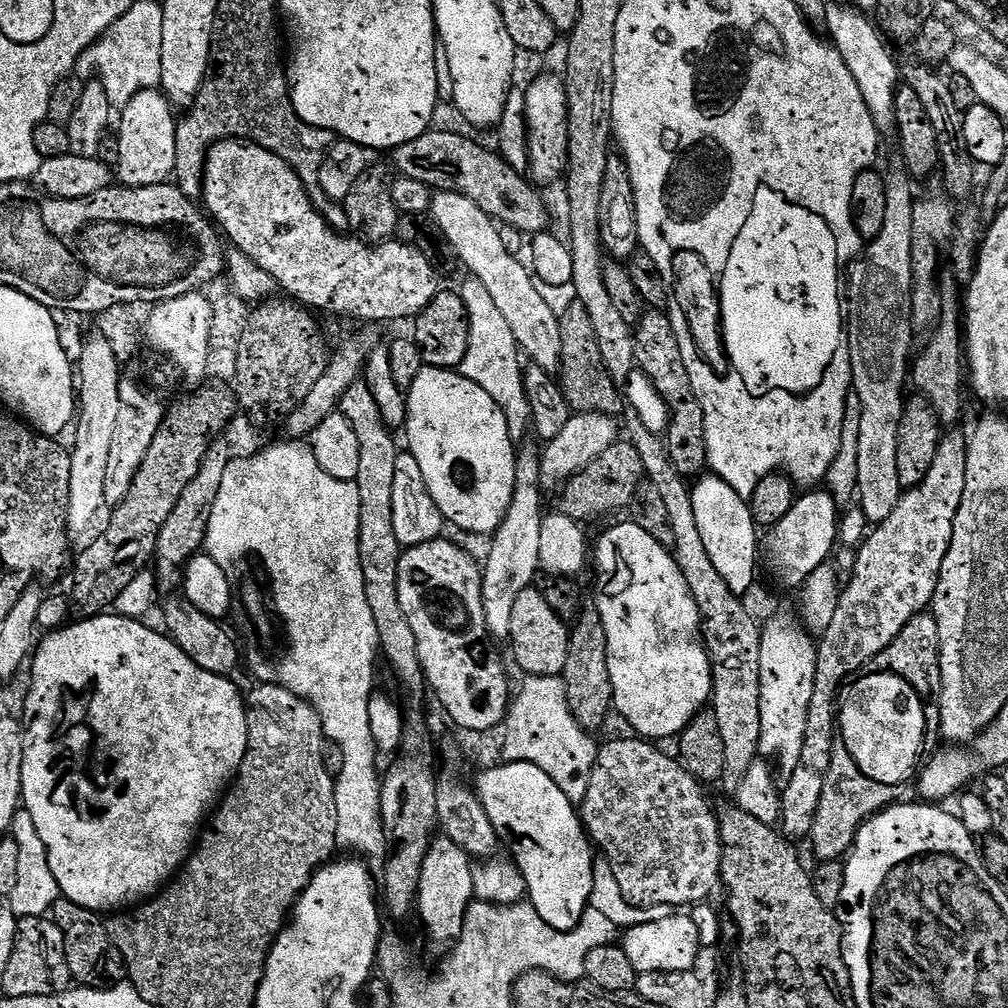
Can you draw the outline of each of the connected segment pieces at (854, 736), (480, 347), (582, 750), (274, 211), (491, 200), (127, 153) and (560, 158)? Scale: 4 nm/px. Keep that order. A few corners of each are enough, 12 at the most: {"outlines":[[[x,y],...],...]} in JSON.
{"outlines":[[[841,691],[838,736],[866,778],[899,789],[928,728],[915,694]],[[486,286],[458,288],[469,345],[458,369],[529,435],[522,353]],[[560,676],[523,677],[503,759],[546,770],[574,805],[598,744]],[[220,140],[202,201],[309,310],[407,320],[438,272],[312,205],[295,170]],[[456,132],[394,149],[399,175],[462,194],[493,220],[549,227],[537,189]],[[159,90],[119,113],[118,180],[154,188],[175,173],[178,120]],[[542,74],[525,87],[531,181],[561,179],[568,92]]]}

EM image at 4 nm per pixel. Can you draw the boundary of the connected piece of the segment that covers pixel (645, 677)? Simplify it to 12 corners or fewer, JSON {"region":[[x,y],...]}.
{"region":[[642,526],[594,544],[615,711],[679,737],[712,699],[675,555]]}

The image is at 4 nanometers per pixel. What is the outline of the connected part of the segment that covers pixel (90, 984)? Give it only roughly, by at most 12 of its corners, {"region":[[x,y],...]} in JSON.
{"region":[[61,898],[50,916],[62,930],[77,985],[125,979],[122,954],[97,913]]}

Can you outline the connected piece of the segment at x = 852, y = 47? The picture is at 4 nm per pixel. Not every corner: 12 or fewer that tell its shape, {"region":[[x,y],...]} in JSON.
{"region":[[829,3],[826,32],[872,120],[891,129],[902,80],[867,15]]}

